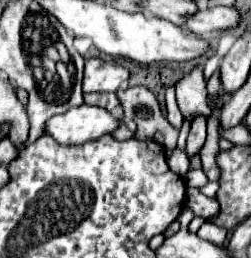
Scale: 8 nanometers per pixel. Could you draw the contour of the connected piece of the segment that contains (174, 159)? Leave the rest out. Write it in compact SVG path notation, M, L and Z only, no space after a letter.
M174 149L174 151L168 151L166 153L166 163L168 163L168 167L174 171L174 173L178 173L178 175L186 175L186 171L188 171L188 165L190 165L190 161L188 161L188 157L186 157L186 151L182 151L182 149Z

